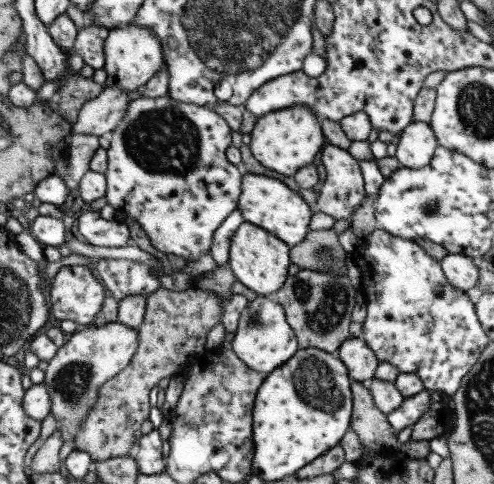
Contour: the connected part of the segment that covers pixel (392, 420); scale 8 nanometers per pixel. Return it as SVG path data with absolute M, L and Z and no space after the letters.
M424 388L417 394L403 398L400 406L386 415L386 420L395 434L401 432L403 428L410 428L415 424L429 409L431 402L431 397Z

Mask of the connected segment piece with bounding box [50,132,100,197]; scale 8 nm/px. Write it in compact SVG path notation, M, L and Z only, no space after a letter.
M69 132L50 149L54 176L62 179L71 197L77 196L77 186L85 172L90 171L90 161L98 146L97 136Z

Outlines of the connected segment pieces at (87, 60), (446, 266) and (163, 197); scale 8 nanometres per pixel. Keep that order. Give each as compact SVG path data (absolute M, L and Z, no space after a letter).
M86 23L83 28L76 31L73 38L74 53L81 56L84 64L92 69L103 69L104 40L107 38L108 30Z
M447 253L439 262L440 268L449 284L460 291L477 286L478 267L472 257L463 254Z
M169 96L147 98L139 97L138 99L130 100L127 104L127 110L123 114L123 118L117 123L117 127L111 132L111 140L109 140L109 147L106 149L106 172L104 173L106 179L106 204L113 207L114 211L124 212L127 217L131 218L141 226L144 230L149 242L157 252L166 254L174 254L181 256L186 263L195 262L199 256L209 252L211 246L211 238L216 228L223 222L233 210L236 210L238 199L241 193L241 178L242 175L238 169L228 162L225 157L227 148L231 145L232 129L219 116L215 114L208 106L197 106L191 103L182 103L178 100L173 100Z

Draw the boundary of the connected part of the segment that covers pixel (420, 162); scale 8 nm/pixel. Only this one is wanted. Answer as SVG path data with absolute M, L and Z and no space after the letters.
M411 121L399 133L394 158L405 168L417 169L425 167L438 146L429 123Z

